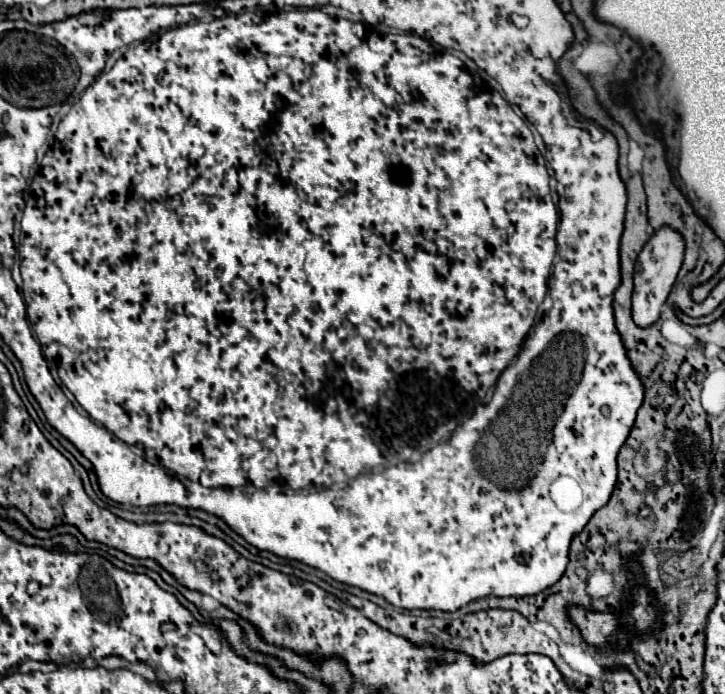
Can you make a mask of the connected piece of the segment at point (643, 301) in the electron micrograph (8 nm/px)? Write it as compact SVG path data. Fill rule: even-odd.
M660 227L654 231L640 251L636 259L636 271L634 271L634 297L632 297L632 317L638 327L648 327L660 317L660 309L666 303L670 289L678 277L678 271L684 261L686 243L682 235L676 235L672 227Z

